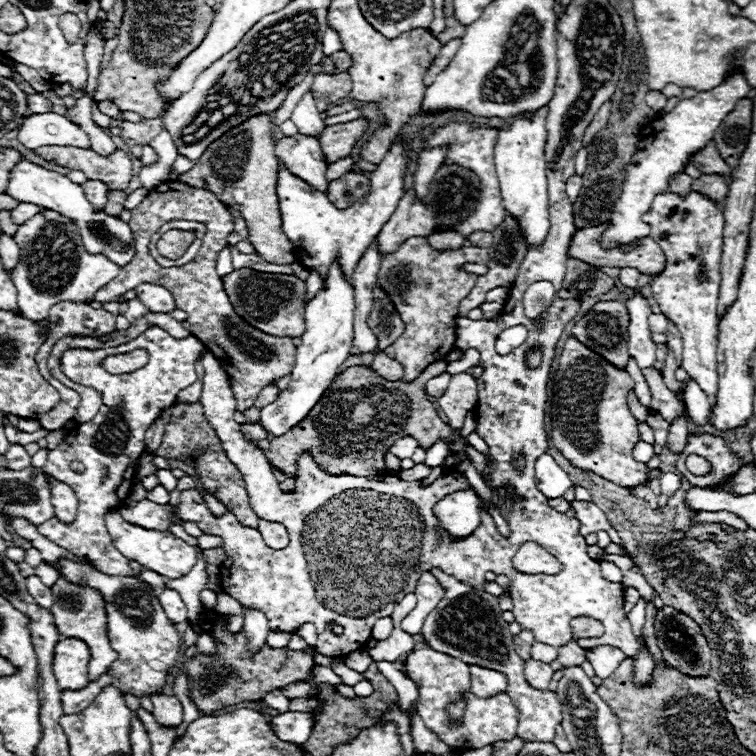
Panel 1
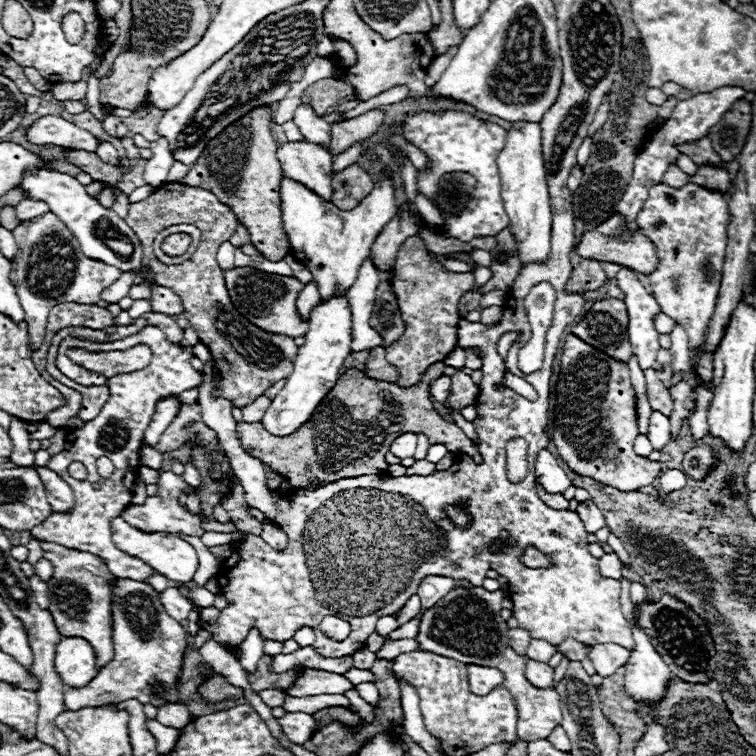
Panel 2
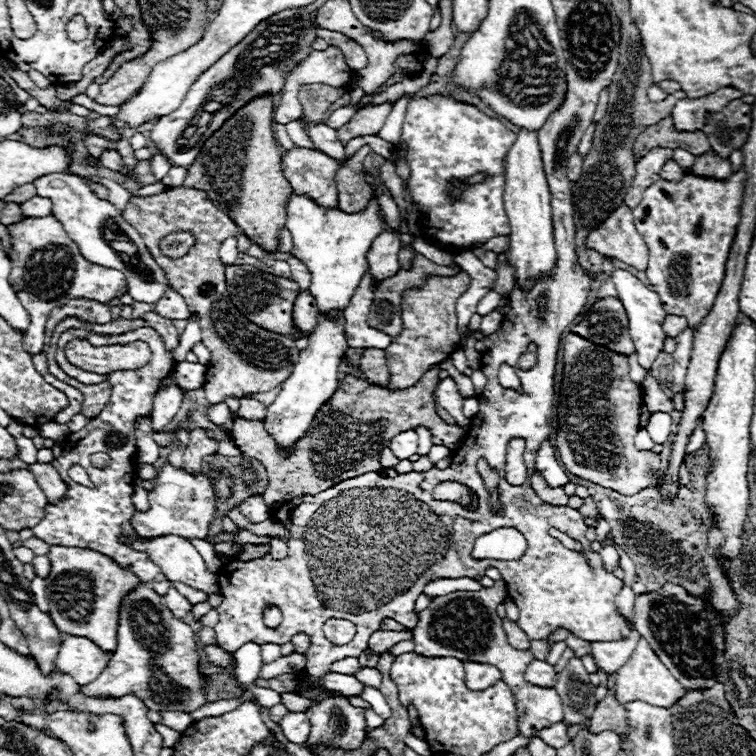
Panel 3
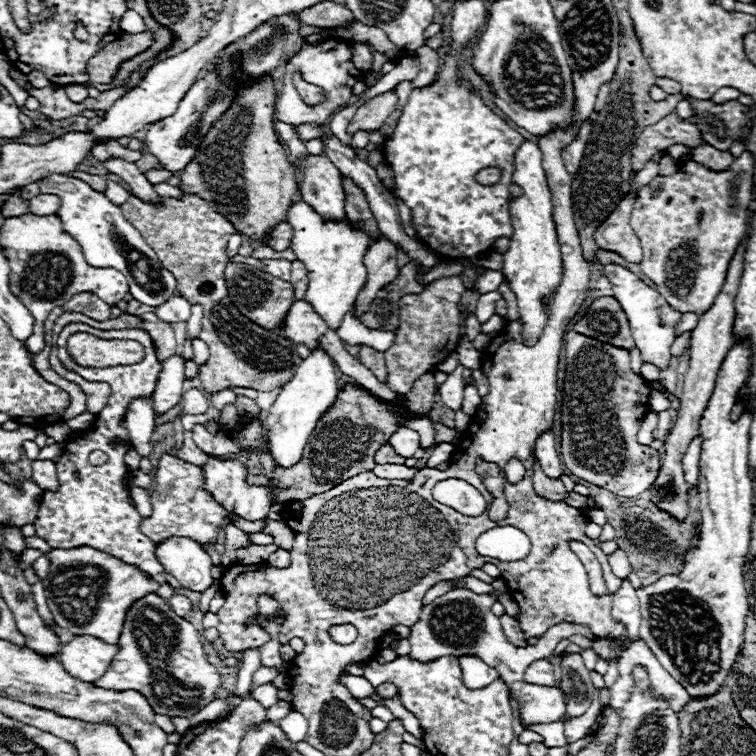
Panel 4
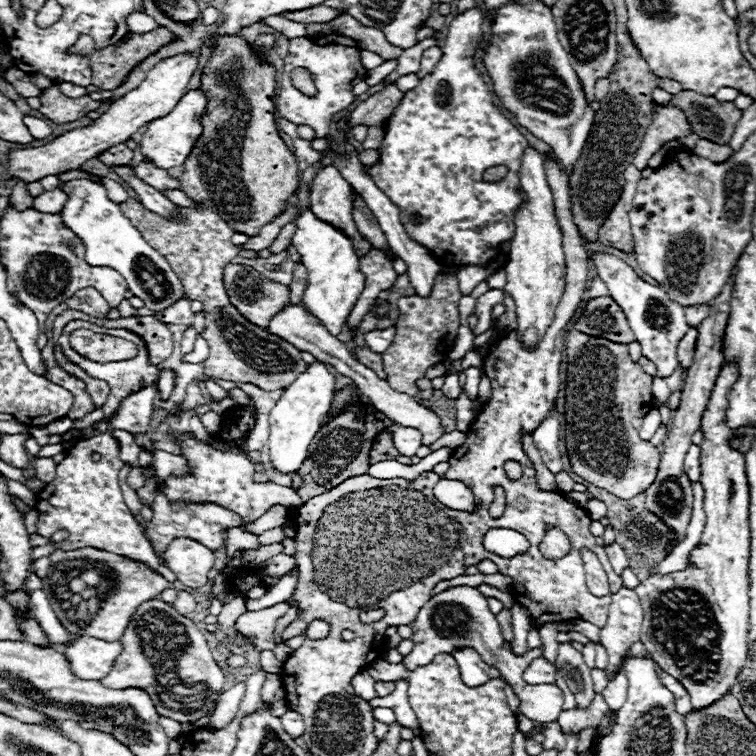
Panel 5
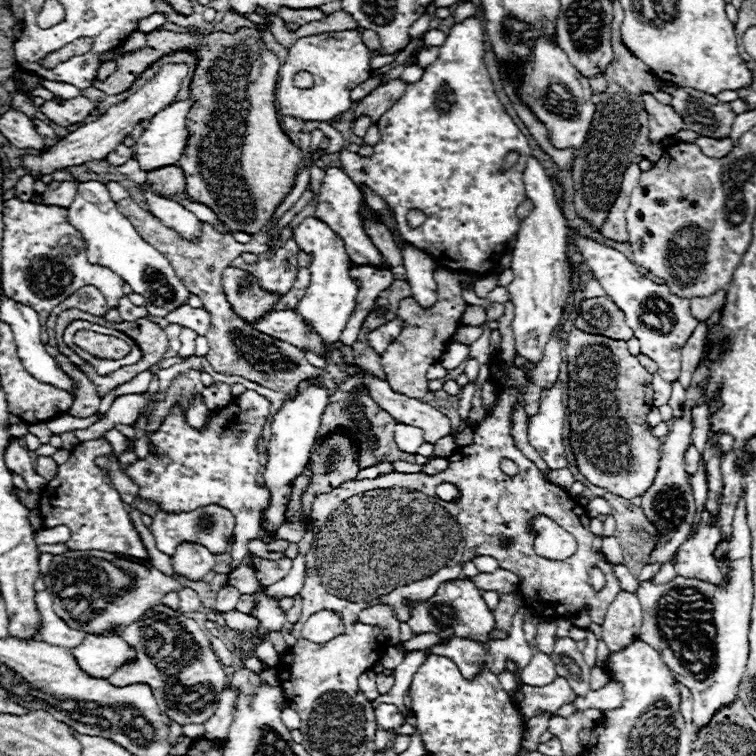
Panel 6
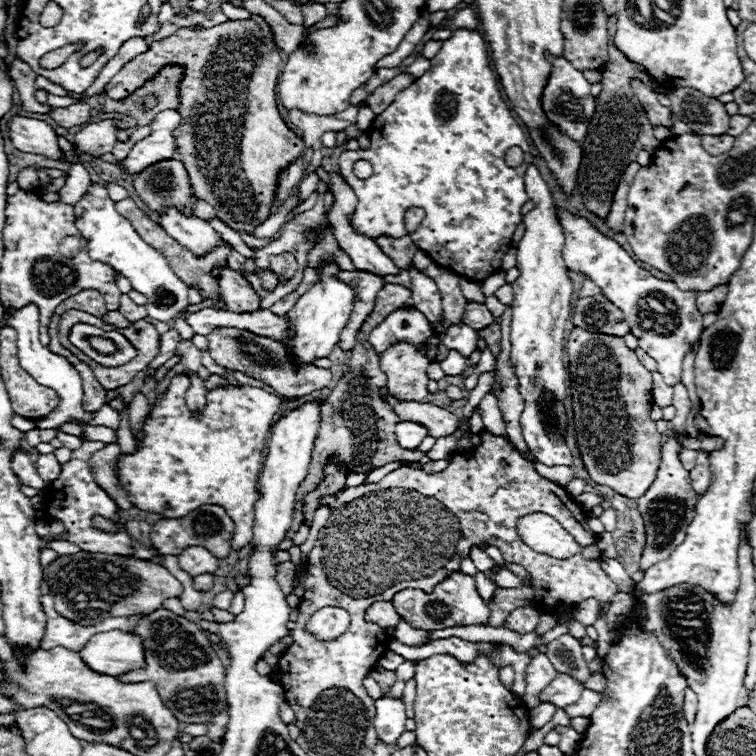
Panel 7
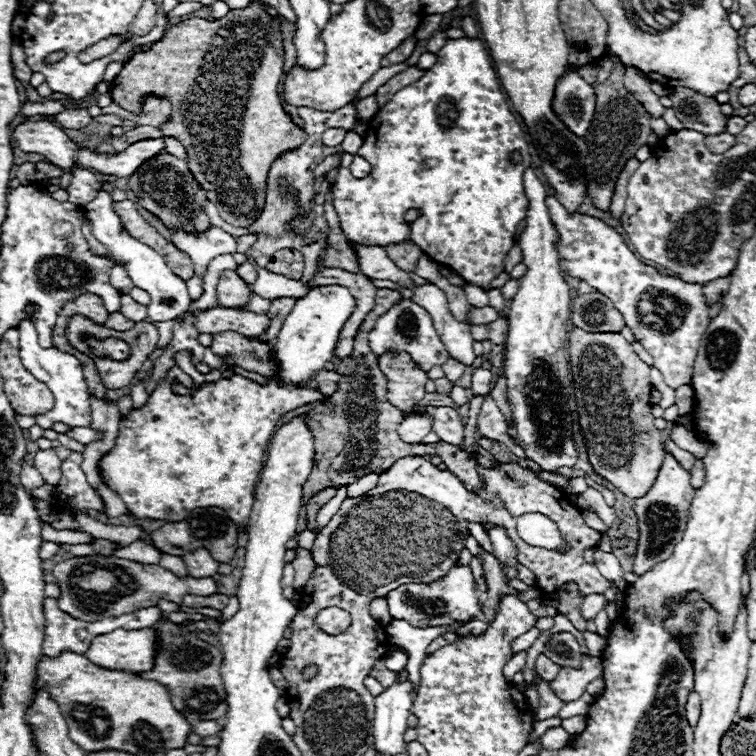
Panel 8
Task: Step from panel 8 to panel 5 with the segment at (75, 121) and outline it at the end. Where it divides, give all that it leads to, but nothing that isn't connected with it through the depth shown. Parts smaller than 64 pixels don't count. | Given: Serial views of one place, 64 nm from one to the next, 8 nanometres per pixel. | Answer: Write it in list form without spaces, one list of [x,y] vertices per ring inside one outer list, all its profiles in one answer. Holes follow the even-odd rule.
[[[50,86],[46,88],[40,96],[42,106],[38,108],[48,120],[56,122],[56,124],[64,124],[64,122],[72,122],[78,120],[82,116],[86,116],[90,110],[98,110],[104,102],[100,100],[92,100],[90,96],[82,96],[82,98],[68,98],[60,92],[58,86]]]

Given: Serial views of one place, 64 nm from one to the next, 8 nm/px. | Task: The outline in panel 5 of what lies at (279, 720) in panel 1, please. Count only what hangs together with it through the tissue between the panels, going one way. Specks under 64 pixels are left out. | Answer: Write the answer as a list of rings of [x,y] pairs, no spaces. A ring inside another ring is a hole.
[[[290,710],[290,712],[286,712],[282,718],[280,718],[280,722],[282,722],[282,726],[284,726],[284,730],[296,740],[296,738],[300,738],[302,734],[304,734],[304,718],[300,716],[300,714],[296,714],[294,710]]]

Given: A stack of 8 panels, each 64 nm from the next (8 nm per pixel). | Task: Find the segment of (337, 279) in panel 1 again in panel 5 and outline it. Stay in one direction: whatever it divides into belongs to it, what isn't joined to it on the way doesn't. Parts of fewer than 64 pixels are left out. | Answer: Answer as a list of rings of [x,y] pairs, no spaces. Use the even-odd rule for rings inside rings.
[[[314,360],[312,364],[308,364],[306,372],[302,372],[288,388],[284,388],[282,398],[276,402],[276,406],[272,408],[269,415],[270,438],[268,441],[270,460],[274,468],[278,468],[282,474],[296,472],[304,462],[310,440],[314,438],[316,430],[326,420],[332,408],[334,394],[336,394],[334,374],[320,360]]]

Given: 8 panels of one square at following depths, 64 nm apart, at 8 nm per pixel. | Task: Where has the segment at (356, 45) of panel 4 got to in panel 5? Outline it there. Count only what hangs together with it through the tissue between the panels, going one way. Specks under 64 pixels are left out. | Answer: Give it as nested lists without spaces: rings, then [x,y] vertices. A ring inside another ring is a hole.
[[[360,50],[362,54],[360,54],[360,64],[366,68],[366,70],[372,70],[372,68],[376,68],[376,66],[380,66],[384,60],[378,56],[378,54],[374,54],[374,52],[370,52],[370,50]]]

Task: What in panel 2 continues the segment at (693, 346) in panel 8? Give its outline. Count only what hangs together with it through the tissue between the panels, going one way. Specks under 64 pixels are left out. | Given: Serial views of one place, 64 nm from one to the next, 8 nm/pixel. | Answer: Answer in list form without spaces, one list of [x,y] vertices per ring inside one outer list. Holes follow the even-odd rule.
[[[622,268],[616,274],[616,284],[618,288],[626,294],[624,304],[628,310],[628,336],[630,336],[630,346],[632,354],[638,358],[638,364],[642,370],[652,368],[656,362],[656,352],[660,348],[658,344],[658,332],[654,330],[654,314],[660,312],[660,306],[648,294],[636,272],[630,268]]]

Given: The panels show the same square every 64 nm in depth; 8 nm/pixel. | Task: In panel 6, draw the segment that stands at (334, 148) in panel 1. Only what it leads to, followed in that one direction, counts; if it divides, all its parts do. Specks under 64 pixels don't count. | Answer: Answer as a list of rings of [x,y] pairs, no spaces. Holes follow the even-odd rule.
[[[391,80],[384,86],[378,86],[372,94],[368,94],[364,100],[358,102],[354,108],[354,118],[370,116],[370,120],[376,124],[403,95],[406,84],[400,80]]]

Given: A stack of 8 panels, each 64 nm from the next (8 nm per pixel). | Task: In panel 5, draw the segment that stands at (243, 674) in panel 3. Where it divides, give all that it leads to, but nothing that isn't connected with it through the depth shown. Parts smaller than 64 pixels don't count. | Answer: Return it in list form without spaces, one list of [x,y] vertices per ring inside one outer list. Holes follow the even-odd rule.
[[[238,682],[236,686],[232,686],[230,690],[226,690],[220,700],[218,700],[218,708],[214,710],[208,726],[212,728],[222,728],[226,726],[238,712],[238,704],[242,702],[244,698],[244,690],[246,690],[246,684],[244,682]]]

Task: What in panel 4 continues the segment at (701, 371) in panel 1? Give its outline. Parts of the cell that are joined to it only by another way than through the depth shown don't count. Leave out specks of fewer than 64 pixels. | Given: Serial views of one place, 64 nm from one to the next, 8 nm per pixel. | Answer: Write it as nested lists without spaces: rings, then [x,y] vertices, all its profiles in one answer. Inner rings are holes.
[[[744,152],[726,172],[712,172],[696,162],[680,162],[680,170],[676,174],[656,176],[638,192],[630,222],[644,250],[640,268],[656,284],[656,290],[664,296],[668,306],[676,312],[694,312],[700,316],[714,304],[714,298],[720,294],[732,254],[746,234],[746,210],[752,202],[752,176],[754,158],[750,152]]]

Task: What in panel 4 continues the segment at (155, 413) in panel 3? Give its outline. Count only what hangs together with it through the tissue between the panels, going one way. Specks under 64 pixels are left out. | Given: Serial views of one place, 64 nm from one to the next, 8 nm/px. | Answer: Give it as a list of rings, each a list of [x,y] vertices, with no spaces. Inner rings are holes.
[[[192,306],[192,316],[186,326],[186,338],[196,340],[200,334],[200,328],[202,328],[202,306]],[[170,356],[164,360],[164,370],[160,372],[160,382],[156,386],[156,394],[152,396],[154,402],[154,412],[166,414],[170,408],[174,408],[184,390],[182,390],[182,376],[184,376],[184,358],[180,356]]]

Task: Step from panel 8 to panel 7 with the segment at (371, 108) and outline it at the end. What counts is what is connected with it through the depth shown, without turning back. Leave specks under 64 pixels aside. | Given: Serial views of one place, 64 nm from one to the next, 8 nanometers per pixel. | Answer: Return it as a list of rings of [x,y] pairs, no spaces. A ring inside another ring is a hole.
[[[368,106],[360,108],[360,110],[358,110],[358,118],[356,118],[356,128],[358,128],[360,132],[364,132],[364,130],[368,130],[368,128],[372,126],[372,122],[374,122],[372,110],[370,110]]]

